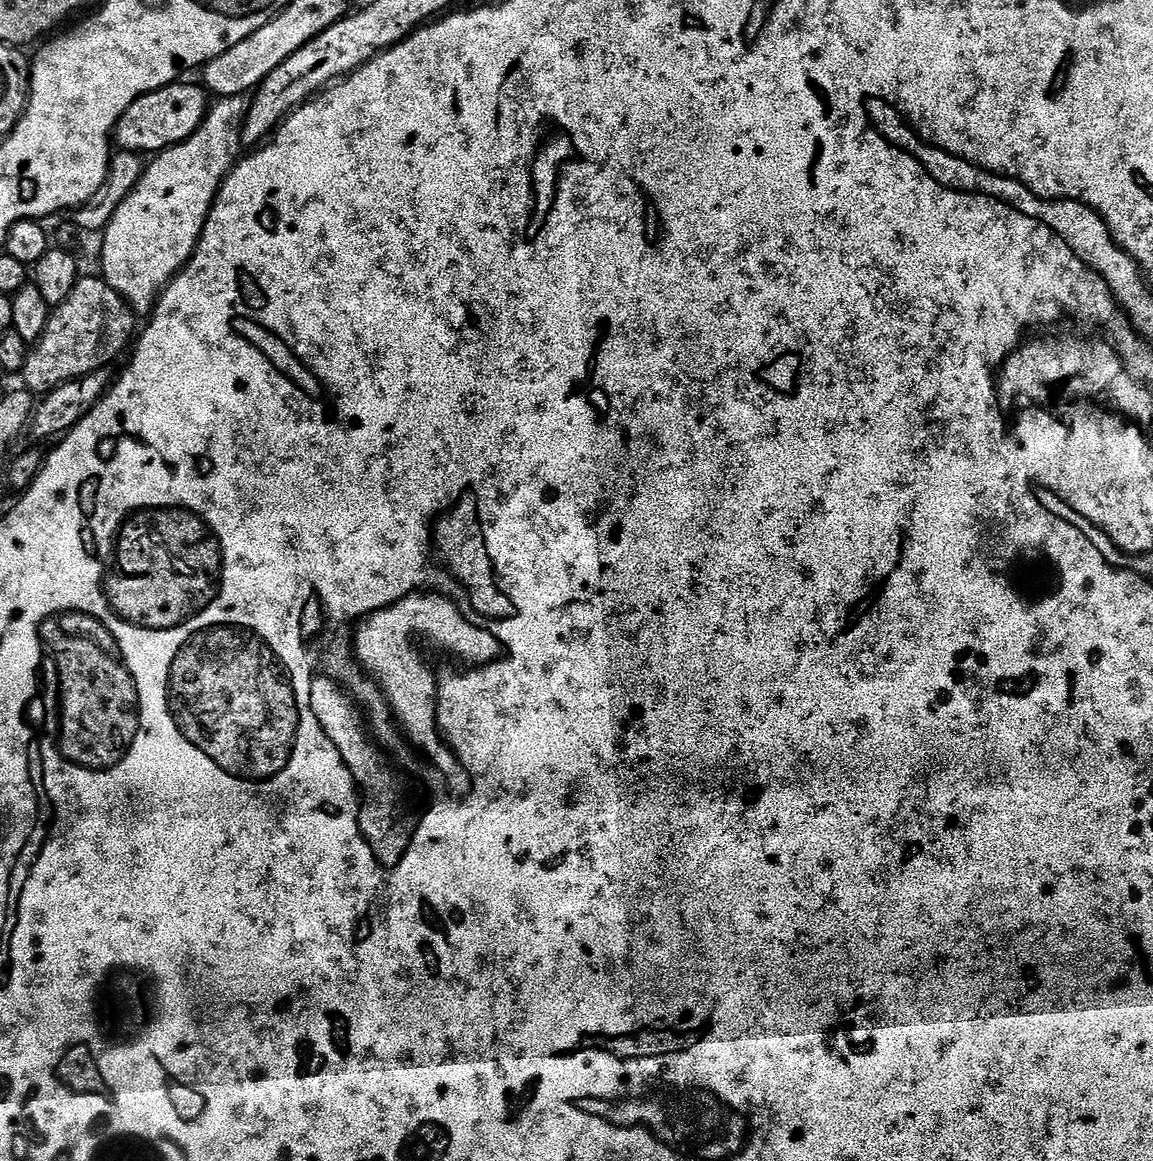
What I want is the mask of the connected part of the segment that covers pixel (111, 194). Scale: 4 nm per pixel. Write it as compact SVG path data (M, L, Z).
M226 96L217 99L210 107L206 118L202 122L202 126L198 128L190 136L190 138L184 140L180 144L176 144L172 148L168 148L166 151L157 153L151 160L153 160L142 174L142 162L141 155L134 152L126 152L123 150L115 151L109 159L109 167L107 174L107 182L104 186L102 195L97 197L96 201L89 202L84 207L77 209L72 216L72 221L77 225L79 231L94 232L102 229L107 223L106 230L104 232L104 238L102 240L102 270L100 270L101 277L107 282L110 287L115 290L120 296L127 301L131 306L133 312L139 317L149 317L155 308L157 301L160 298L161 293L167 288L168 284L172 281L173 277L185 267L189 258L191 258L197 243L201 238L201 234L204 232L205 222L208 221L209 210L212 208L213 202L216 200L217 194L220 192L220 187L223 184L228 173L232 170L235 162L237 161L240 148L242 149L242 121L245 113L248 112L249 99L243 96Z

